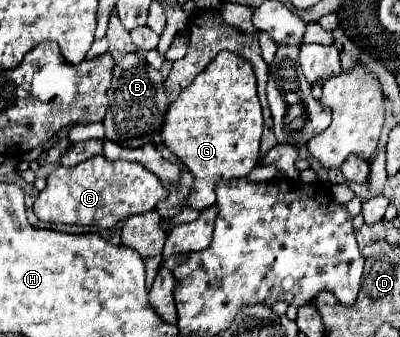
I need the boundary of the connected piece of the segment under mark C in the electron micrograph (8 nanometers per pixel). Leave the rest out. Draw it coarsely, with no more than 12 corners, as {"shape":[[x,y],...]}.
{"shape":[[96,155],[58,165],[34,201],[48,223],[96,225],[152,211],[152,171]]}

